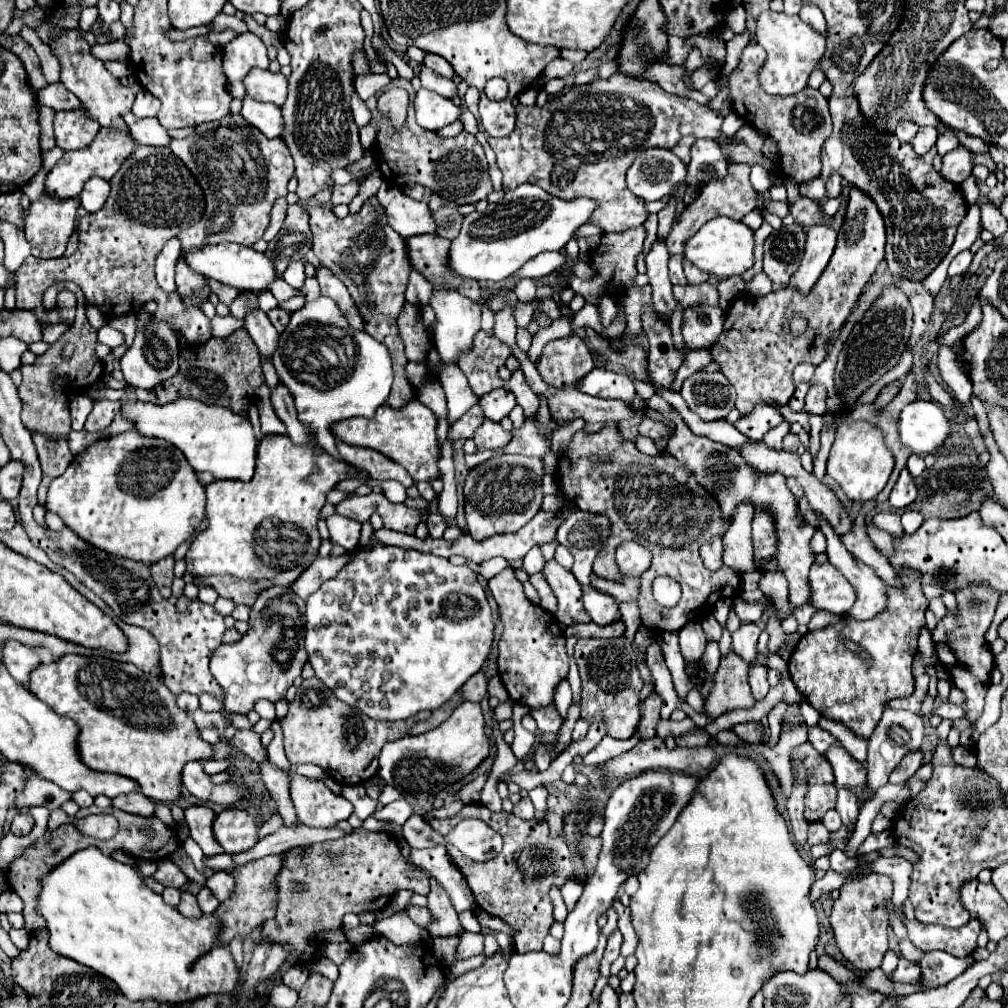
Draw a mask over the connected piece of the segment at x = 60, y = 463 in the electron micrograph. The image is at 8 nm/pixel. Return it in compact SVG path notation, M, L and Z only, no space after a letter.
M32 433L32 437L42 463L42 483L38 489L38 503L46 503L46 491L50 481L66 471L74 455L70 453L68 441L64 437L48 437L42 433Z

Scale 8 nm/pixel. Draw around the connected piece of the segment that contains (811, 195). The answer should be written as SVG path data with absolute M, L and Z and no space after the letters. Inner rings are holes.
M818 177L818 179L812 179L808 183L802 183L800 185L800 195L808 197L808 199L814 199L814 201L824 201L828 197L828 191L826 191L824 181Z

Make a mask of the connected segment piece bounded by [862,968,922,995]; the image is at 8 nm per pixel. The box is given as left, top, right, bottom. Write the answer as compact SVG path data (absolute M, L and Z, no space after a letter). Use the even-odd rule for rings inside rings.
M881 968L874 969L862 977L863 986L886 995L898 993L898 995L910 995L914 991L920 991L922 987L912 987L910 984L891 982Z

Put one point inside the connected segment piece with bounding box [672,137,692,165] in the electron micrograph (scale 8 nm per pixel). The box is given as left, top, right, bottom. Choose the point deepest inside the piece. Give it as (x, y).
(682, 149)

